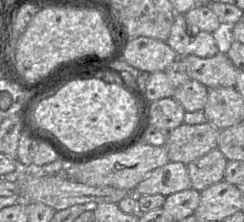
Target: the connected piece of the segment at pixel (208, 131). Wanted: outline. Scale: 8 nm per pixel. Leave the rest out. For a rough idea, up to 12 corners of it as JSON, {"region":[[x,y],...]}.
{"region":[[206,122],[169,131],[171,162],[186,165],[218,148]]}

